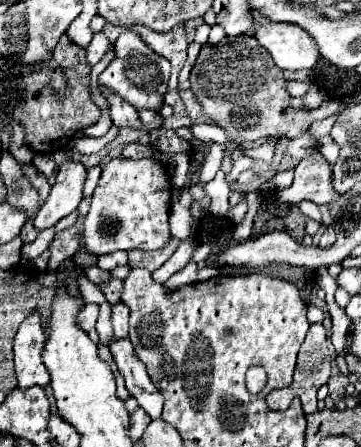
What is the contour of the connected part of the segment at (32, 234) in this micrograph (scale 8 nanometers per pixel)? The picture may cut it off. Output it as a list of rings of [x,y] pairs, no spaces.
[[[34,216],[28,218],[26,224],[24,224],[24,228],[20,230],[20,238],[22,238],[22,242],[26,242],[26,244],[28,244],[28,242],[34,242],[36,236],[38,236],[38,232],[40,232],[40,230],[36,230],[36,226],[32,224],[32,220],[34,220]]]

